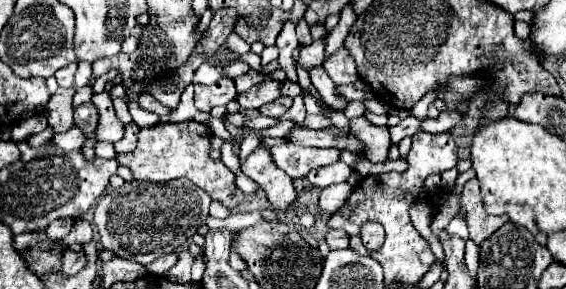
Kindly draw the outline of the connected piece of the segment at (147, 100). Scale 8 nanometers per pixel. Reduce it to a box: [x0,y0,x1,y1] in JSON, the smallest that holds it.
[139,94,171,116]

